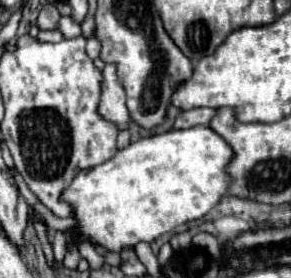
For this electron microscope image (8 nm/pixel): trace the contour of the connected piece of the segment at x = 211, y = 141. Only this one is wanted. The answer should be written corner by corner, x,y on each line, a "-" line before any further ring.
209,126
169,130
131,142
129,146
117,150
111,160
79,172
71,186
65,188
61,200
75,208
77,220
75,228
67,232
67,248
73,248
81,242
91,242
103,246
109,252
121,252
123,248
133,248
139,242
153,242
161,234
171,232
175,226
203,218
223,198
223,194
227,194
231,180
225,174
225,166
229,164
231,156
233,150
229,144

